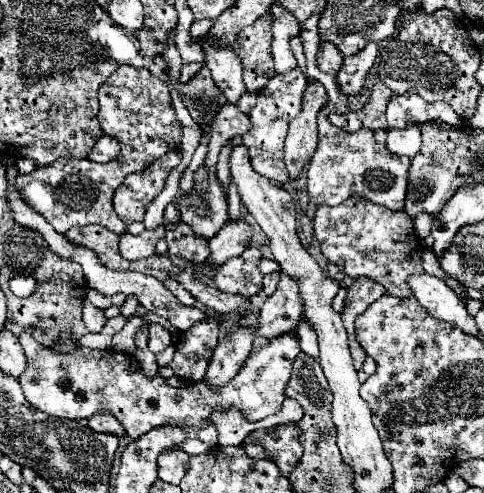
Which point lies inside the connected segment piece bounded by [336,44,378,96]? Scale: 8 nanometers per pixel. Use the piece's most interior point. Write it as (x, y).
(351, 77)

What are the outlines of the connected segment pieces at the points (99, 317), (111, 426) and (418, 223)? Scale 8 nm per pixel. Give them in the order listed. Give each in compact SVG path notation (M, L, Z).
M84 300L84 324L92 328L92 332L100 332L106 324L106 316L102 308L92 306L88 300Z
M102 412L102 414L96 414L96 416L90 416L88 420L88 426L96 432L110 432L110 434L116 434L116 436L122 436L126 434L122 424L110 414L110 412Z
M420 214L420 216L414 220L414 230L416 230L418 238L426 238L426 236L430 234L430 224L432 224L432 218L434 218L434 216Z

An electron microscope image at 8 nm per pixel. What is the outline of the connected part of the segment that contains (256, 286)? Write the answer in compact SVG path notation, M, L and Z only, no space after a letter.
M246 248L242 256L224 262L214 276L218 290L228 294L242 294L246 298L262 290L262 272L260 272L262 252L258 248Z

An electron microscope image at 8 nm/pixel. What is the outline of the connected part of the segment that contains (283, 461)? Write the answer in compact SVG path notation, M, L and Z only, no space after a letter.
M292 422L276 426L268 436L260 440L260 444L266 448L268 456L278 464L284 476L288 476L294 470L296 462L302 456L302 446L298 442L298 428Z

